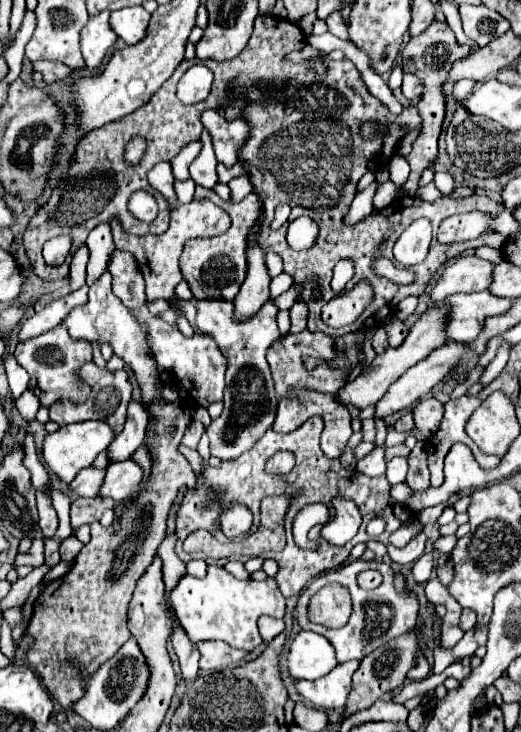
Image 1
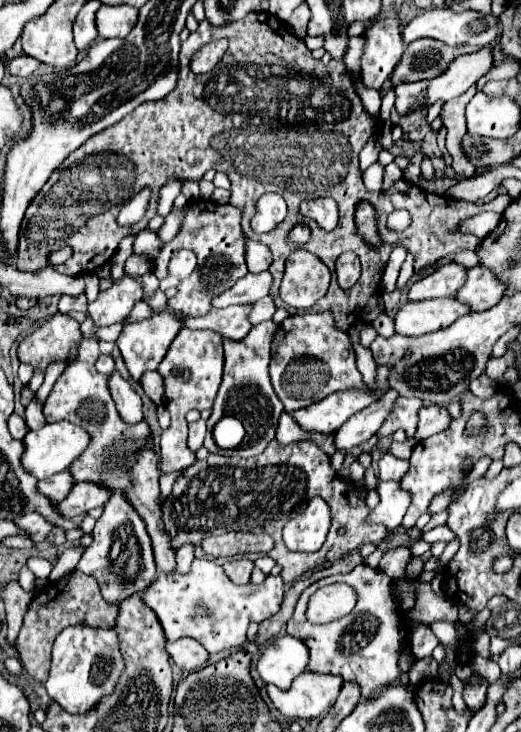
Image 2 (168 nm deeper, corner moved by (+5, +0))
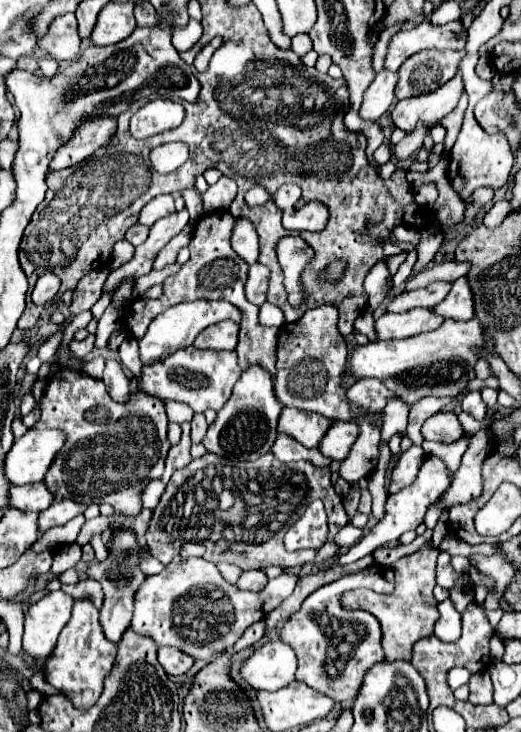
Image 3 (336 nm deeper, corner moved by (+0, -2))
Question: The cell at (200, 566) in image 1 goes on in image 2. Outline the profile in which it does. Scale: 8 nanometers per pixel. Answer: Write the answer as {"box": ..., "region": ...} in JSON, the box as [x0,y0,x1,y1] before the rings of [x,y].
{"box":[175,543,195,573],"region":[[[185,543],[181,545],[177,551],[175,551],[175,559],[177,559],[177,565],[175,565],[175,571],[179,573],[187,573],[191,569],[191,561],[195,557],[195,545],[193,543]]]}

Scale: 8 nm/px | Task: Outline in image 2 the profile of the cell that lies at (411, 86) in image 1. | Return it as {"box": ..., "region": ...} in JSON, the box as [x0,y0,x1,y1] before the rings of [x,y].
{"box":[395,47,493,115],"region":[[[483,47],[483,49],[475,51],[475,53],[461,55],[461,57],[457,57],[457,59],[447,67],[447,73],[443,73],[441,77],[427,79],[427,81],[415,81],[415,83],[397,85],[397,87],[395,87],[395,95],[397,95],[395,109],[397,109],[399,115],[407,115],[407,113],[411,113],[411,111],[415,111],[415,109],[427,109],[427,107],[431,107],[431,105],[437,103],[437,101],[455,99],[455,97],[463,95],[473,83],[477,83],[479,77],[483,77],[491,67],[493,67],[493,55],[491,55],[489,47]]]}

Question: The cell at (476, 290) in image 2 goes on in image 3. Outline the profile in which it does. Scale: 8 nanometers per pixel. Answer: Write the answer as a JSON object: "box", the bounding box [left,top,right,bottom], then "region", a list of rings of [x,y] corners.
{"box":[434,277,476,321],"region":[[[468,277],[456,279],[444,303],[440,303],[434,311],[438,315],[444,315],[446,319],[460,319],[460,321],[472,319],[476,311],[474,311],[474,293],[468,283]]]}

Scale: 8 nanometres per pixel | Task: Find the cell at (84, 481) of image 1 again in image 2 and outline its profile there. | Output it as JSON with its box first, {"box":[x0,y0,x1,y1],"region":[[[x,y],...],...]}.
{"box":[37,471,73,503],"region":[[[69,471],[57,473],[55,477],[47,477],[47,479],[43,479],[43,481],[37,483],[39,493],[43,493],[53,503],[63,501],[63,497],[67,497],[67,493],[71,491],[71,487],[73,487],[73,479],[71,479]]]}

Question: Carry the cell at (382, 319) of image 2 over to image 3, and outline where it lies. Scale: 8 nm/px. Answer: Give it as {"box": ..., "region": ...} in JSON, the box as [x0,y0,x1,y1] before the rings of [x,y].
{"box":[354,311,378,341],"region":[[[364,311],[364,313],[356,319],[354,327],[356,327],[358,333],[366,335],[370,341],[376,341],[376,339],[378,339],[378,337],[376,337],[376,329],[374,329],[374,315],[372,315],[370,311]]]}

